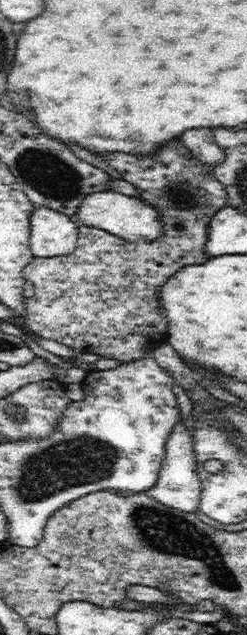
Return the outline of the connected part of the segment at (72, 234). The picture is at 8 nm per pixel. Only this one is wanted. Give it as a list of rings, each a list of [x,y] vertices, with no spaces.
[[[35,207],[30,216],[30,250],[35,257],[75,252],[79,225],[70,216],[49,207]]]

